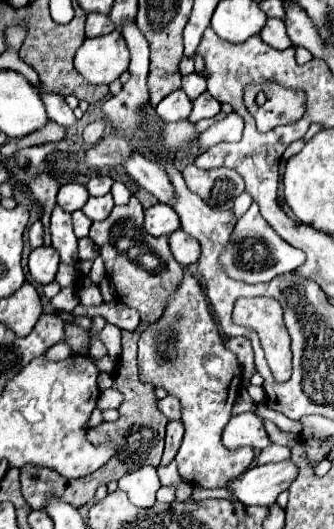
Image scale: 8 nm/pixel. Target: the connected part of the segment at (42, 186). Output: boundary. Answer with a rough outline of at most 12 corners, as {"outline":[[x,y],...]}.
{"outline":[[48,174],[30,182],[42,204],[44,245],[51,245],[50,212],[56,206],[58,182]]}

